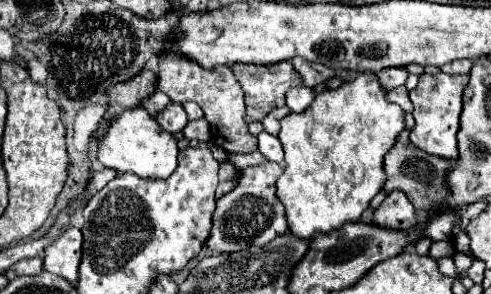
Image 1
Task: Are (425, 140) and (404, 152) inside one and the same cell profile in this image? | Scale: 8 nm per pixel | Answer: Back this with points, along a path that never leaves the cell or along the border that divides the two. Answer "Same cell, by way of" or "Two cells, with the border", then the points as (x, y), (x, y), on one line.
Two cells, with the border (410, 130), (409, 139), (413, 142), (414, 146), (417, 146), (421, 151), (426, 151), (429, 155), (436, 155), (453, 163)

